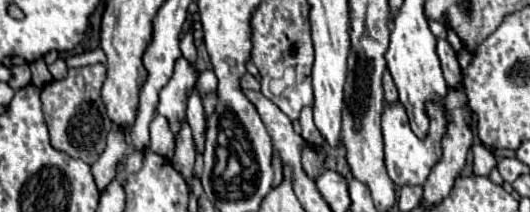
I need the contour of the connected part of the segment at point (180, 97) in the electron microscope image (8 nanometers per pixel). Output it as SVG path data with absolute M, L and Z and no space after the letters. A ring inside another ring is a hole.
M180 58L176 62L174 76L160 90L158 112L168 118L174 138L178 138L182 122L186 120L186 102L188 102L188 94L194 88L194 82L196 82L196 70L188 64L186 58Z

